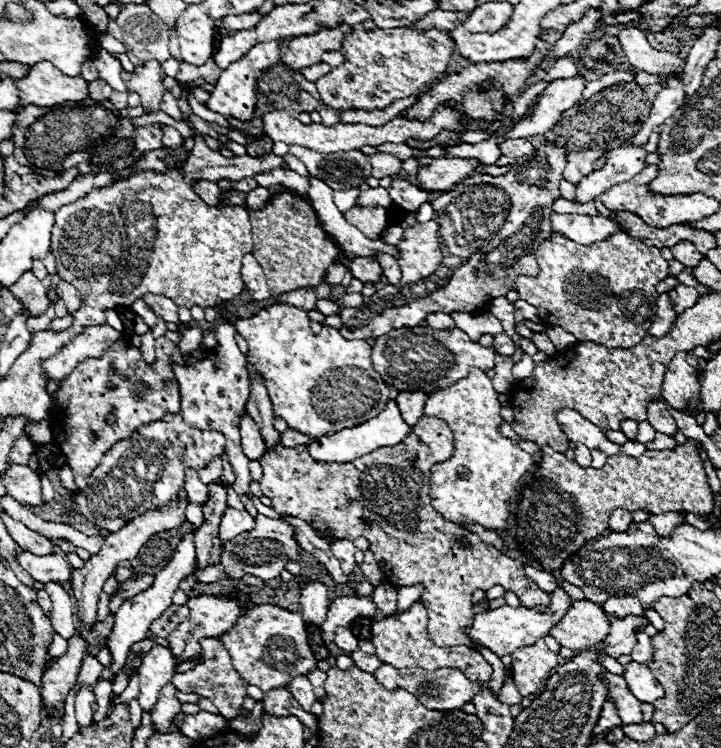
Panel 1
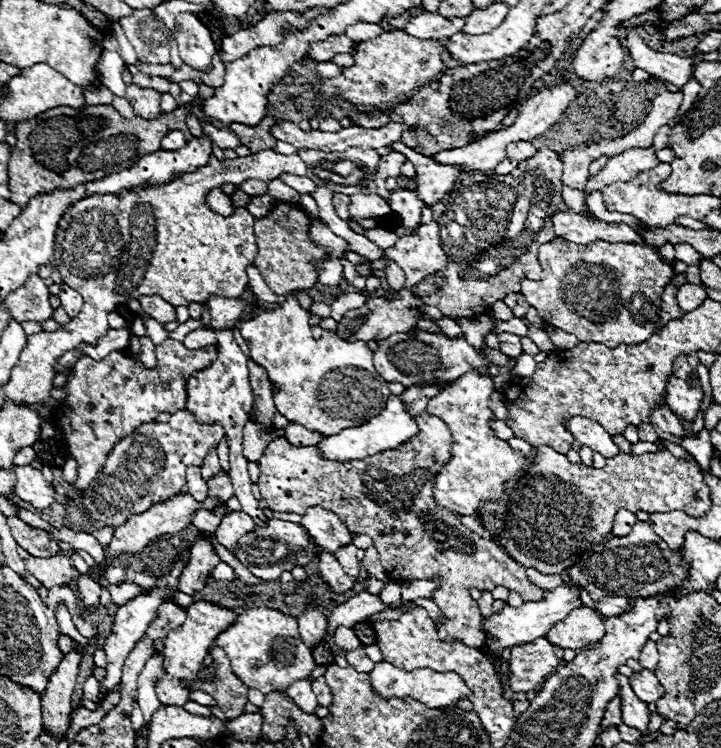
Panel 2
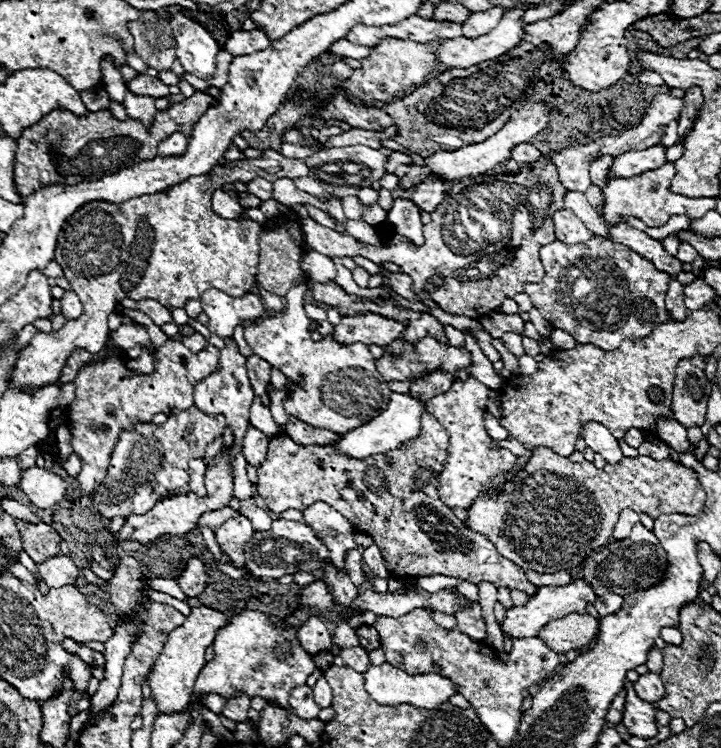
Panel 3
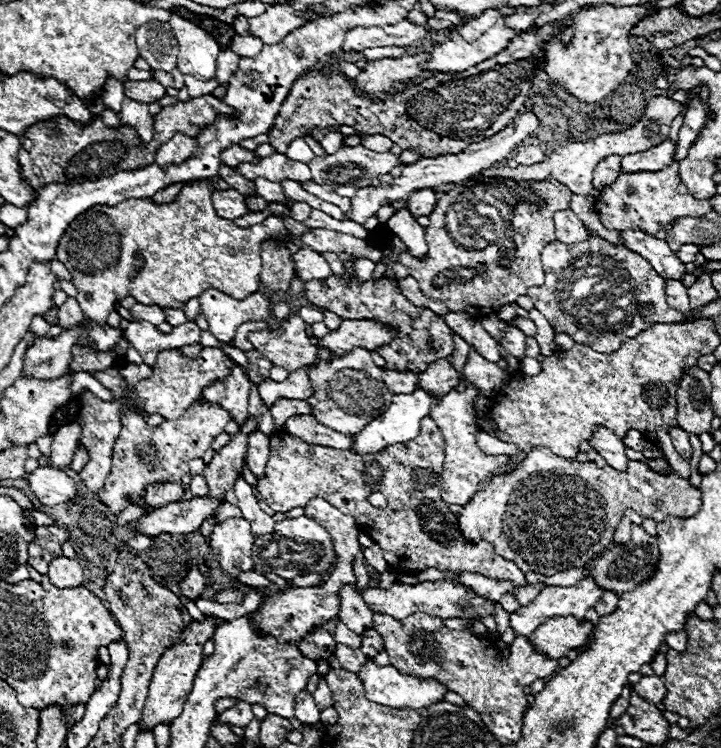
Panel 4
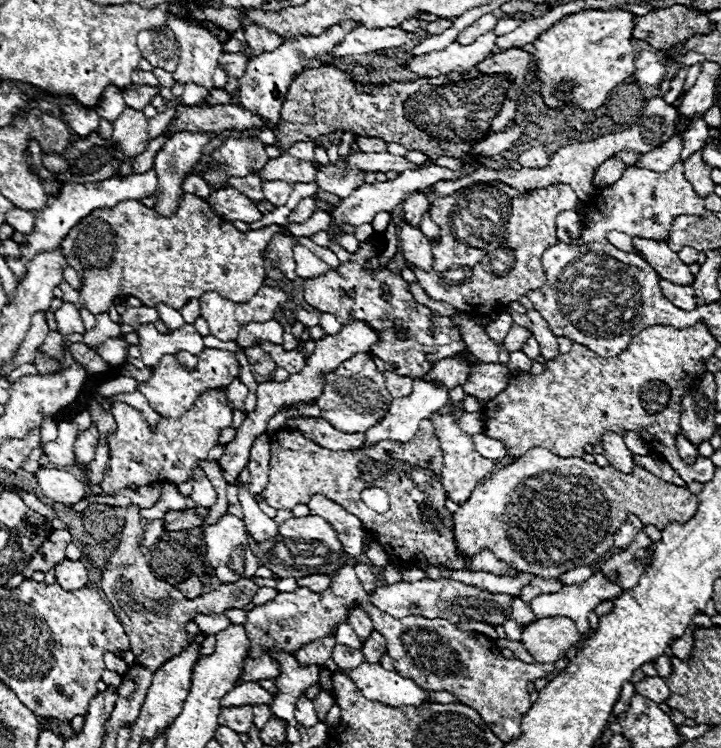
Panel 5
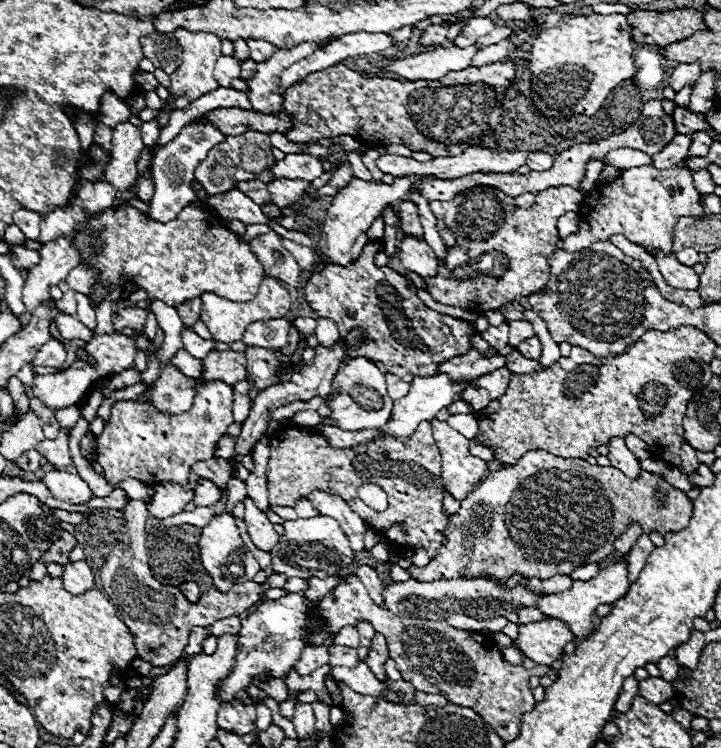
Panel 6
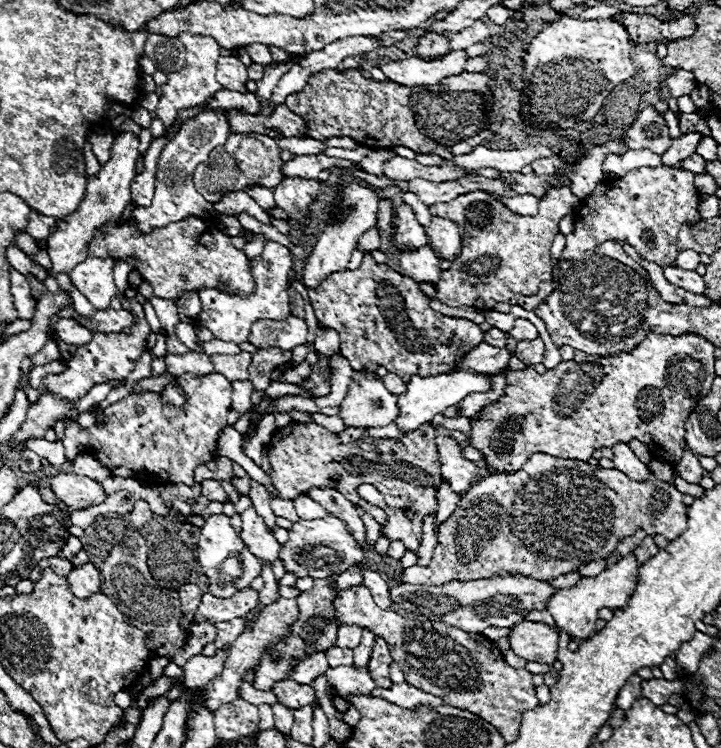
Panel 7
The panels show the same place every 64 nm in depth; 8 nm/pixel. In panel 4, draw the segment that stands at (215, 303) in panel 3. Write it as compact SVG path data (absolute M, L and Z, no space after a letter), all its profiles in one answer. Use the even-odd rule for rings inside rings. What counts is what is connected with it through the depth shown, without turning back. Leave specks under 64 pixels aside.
M206 290L198 300L202 314L210 324L208 330L222 342L232 342L240 324L248 320L268 320L270 316L270 296L262 292L256 292L246 300L232 300L222 292Z

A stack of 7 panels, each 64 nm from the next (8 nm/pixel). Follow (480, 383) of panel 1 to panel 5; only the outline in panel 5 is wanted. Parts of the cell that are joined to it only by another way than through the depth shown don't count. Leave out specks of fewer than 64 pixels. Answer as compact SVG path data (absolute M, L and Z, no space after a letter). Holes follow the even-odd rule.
M458 402L458 404L454 404L452 406L452 410L450 410L450 414L434 414L434 416L430 416L430 420L432 420L432 424L434 424L434 432L436 432L436 436L438 436L438 440L440 440L440 448L442 448L442 452L444 452L444 466L442 466L442 486L444 486L444 490L446 490L446 498L448 500L454 500L456 504L464 504L468 498L470 498L470 494L474 492L474 488L478 486L478 484L482 484L482 480L492 472L492 468L496 466L496 460L490 460L490 458L482 458L476 450L474 450L474 440L472 440L472 436L470 434L466 434L466 432L462 432L460 428L458 428L458 420L460 420L460 416L464 414L464 408L462 408L462 402Z

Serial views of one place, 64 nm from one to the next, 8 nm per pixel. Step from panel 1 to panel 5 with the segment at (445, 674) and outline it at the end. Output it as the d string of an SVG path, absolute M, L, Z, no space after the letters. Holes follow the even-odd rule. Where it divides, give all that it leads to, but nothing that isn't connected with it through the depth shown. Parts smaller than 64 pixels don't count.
M364 662L356 670L348 670L348 672L342 670L342 672L348 674L356 682L356 686L362 690L362 694L368 700L378 700L382 704L392 704L392 706L418 706L418 704L426 702L428 694L432 694L432 692L426 692L420 686L416 686L414 680L402 678L394 670L384 670L380 664L368 664L368 662Z

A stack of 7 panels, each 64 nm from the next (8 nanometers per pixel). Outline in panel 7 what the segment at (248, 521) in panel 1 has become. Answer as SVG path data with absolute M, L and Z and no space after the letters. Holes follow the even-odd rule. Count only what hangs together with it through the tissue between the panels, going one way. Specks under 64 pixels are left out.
M224 514L210 516L202 526L200 540L198 540L198 562L202 566L202 572L210 580L208 592L220 598L230 598L236 590L248 586L260 574L258 558L246 550L242 538L232 528L230 518Z

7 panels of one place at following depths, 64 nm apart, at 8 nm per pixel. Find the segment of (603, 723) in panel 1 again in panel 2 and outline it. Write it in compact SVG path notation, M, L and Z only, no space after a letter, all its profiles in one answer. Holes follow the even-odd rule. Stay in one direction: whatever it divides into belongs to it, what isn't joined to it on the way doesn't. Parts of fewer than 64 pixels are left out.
M614 696L610 704L606 706L606 716L602 718L602 728L620 726L622 724L622 712L620 712L620 696Z

